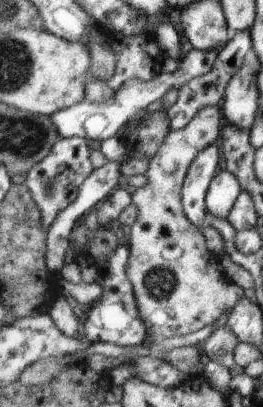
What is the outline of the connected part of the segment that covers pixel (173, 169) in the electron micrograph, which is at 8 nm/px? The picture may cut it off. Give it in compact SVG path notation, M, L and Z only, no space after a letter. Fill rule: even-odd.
M207 106L201 108L185 128L171 129L157 156L150 158L149 170L146 174L148 183L132 194L132 202L138 206L139 214L137 222L130 228L127 274L135 290L141 318L147 324L145 341L150 343L156 336L173 338L173 336L185 336L197 332L213 322L216 323L217 319L220 319L225 312L230 312L239 300L247 298L247 292L244 292L239 284L235 284L231 276L225 276L219 270L220 257L208 247L202 228L195 226L187 218L182 202L184 180L191 164L205 148L219 143L224 121L221 107Z

